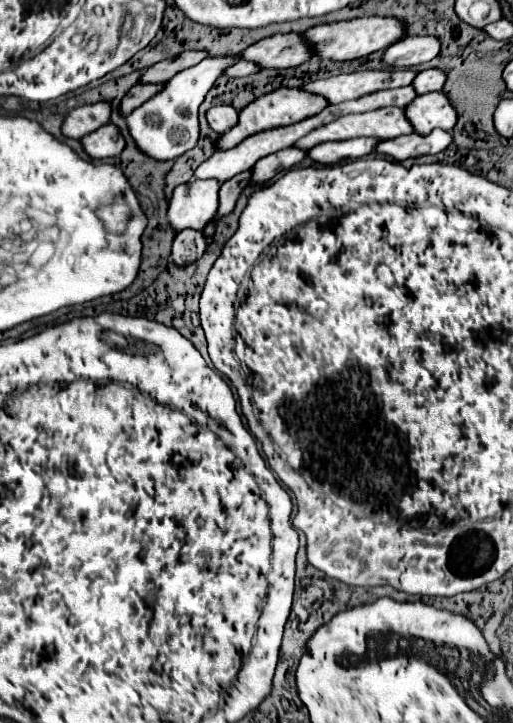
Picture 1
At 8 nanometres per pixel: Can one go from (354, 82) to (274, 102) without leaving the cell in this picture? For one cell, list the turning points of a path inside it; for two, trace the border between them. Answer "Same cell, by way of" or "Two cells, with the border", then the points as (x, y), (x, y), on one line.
Two cells, with the border (299, 86), (304, 92), (324, 97), (324, 100), (327, 100), (330, 104)

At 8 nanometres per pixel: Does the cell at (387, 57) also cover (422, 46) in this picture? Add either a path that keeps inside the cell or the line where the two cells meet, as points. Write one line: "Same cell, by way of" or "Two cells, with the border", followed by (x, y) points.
Same cell, by way of (404, 50)

